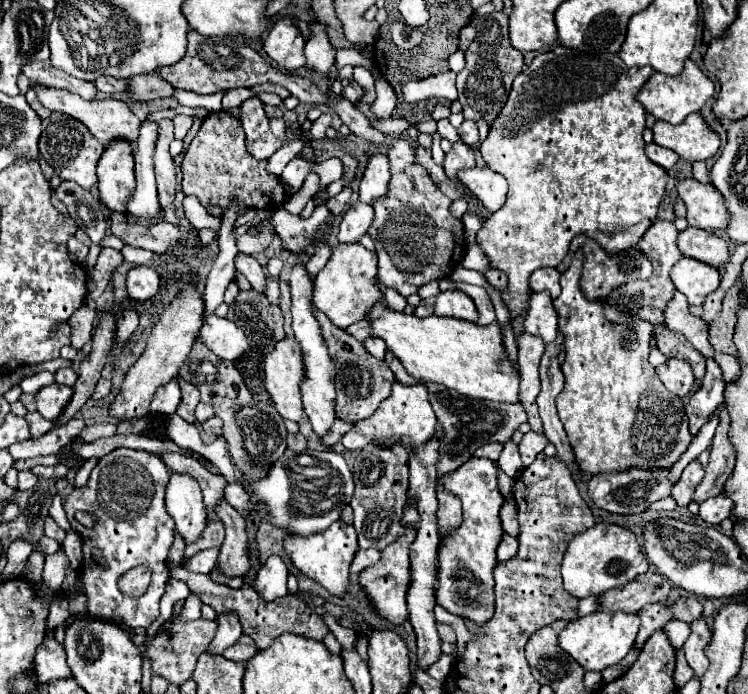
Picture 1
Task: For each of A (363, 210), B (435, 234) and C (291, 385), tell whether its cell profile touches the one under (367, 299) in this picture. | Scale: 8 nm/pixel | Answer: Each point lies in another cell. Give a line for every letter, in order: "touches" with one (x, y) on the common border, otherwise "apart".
A: touches (348, 242)
B: touches (376, 263)
C: apart

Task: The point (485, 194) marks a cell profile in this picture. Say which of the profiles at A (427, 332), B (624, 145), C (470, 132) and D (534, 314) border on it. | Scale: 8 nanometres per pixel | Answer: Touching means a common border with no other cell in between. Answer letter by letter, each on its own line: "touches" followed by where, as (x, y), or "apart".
A: apart
B: touches (506, 191)
C: apart
D: apart

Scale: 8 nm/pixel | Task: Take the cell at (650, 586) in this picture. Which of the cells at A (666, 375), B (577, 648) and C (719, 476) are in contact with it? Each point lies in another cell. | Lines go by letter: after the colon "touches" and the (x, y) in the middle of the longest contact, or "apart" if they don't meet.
A: apart
B: touches (617, 611)
C: apart

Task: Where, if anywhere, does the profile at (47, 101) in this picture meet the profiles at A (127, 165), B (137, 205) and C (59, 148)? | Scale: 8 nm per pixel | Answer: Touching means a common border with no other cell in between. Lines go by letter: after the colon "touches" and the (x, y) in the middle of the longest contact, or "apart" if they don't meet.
A: touches (119, 138)
B: touches (138, 132)
C: touches (83, 125)

